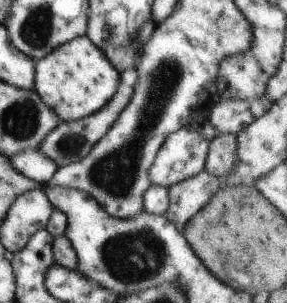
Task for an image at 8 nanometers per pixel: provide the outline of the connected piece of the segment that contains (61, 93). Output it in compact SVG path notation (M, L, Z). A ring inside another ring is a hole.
M87 35L79 36L35 61L33 89L44 104L56 112L60 122L84 119L100 110L116 94L121 74L112 66L105 52L92 44Z

